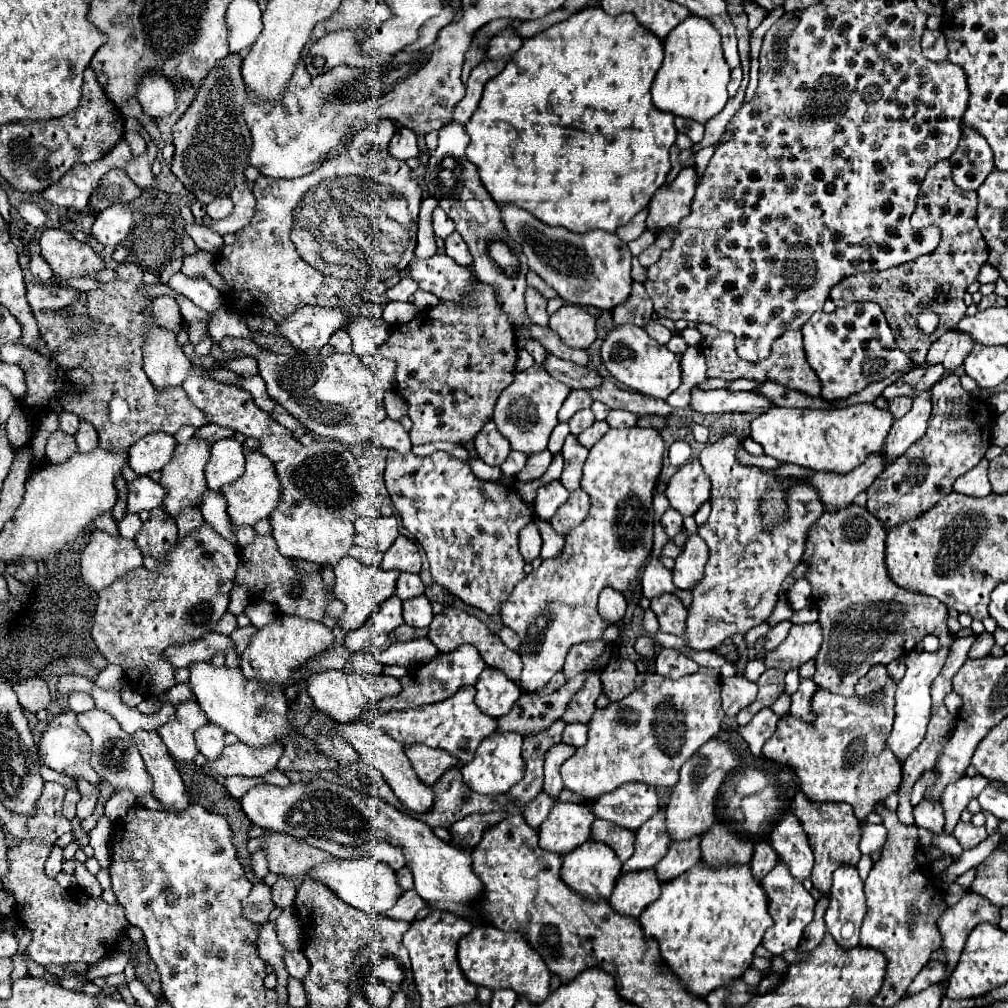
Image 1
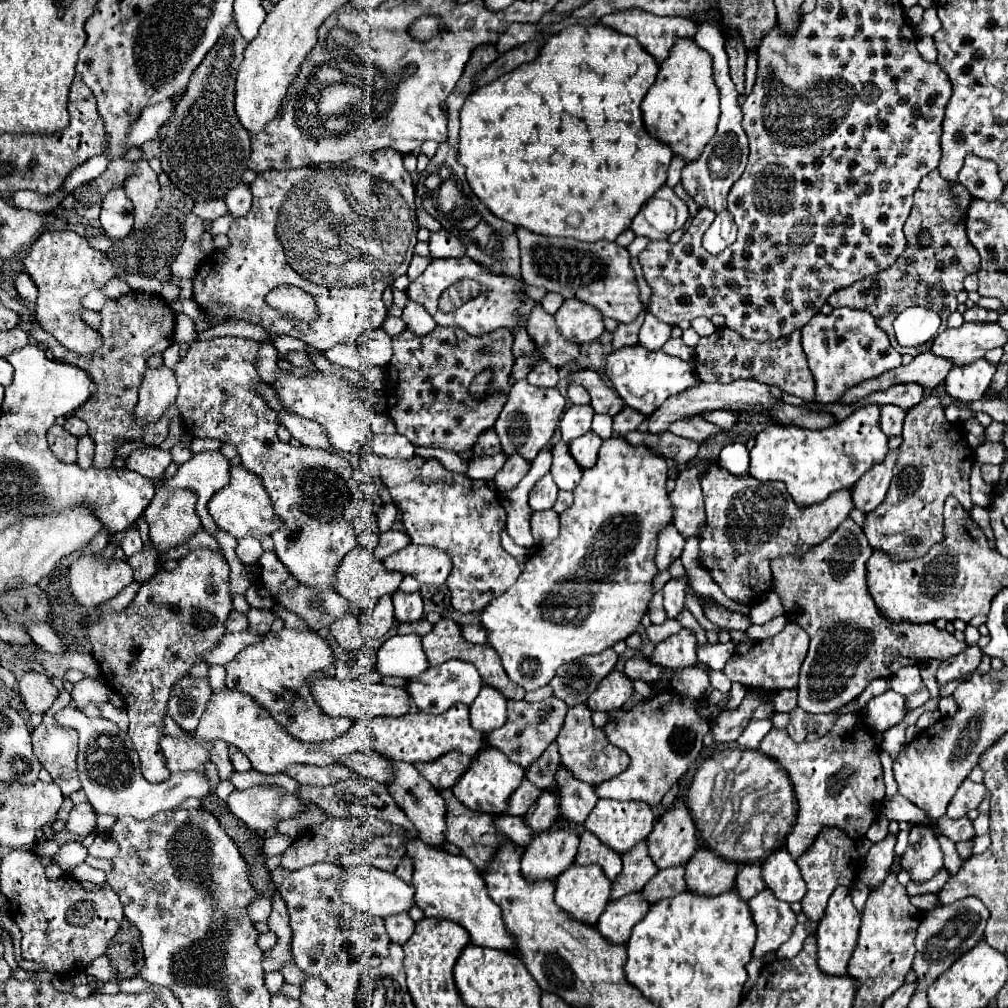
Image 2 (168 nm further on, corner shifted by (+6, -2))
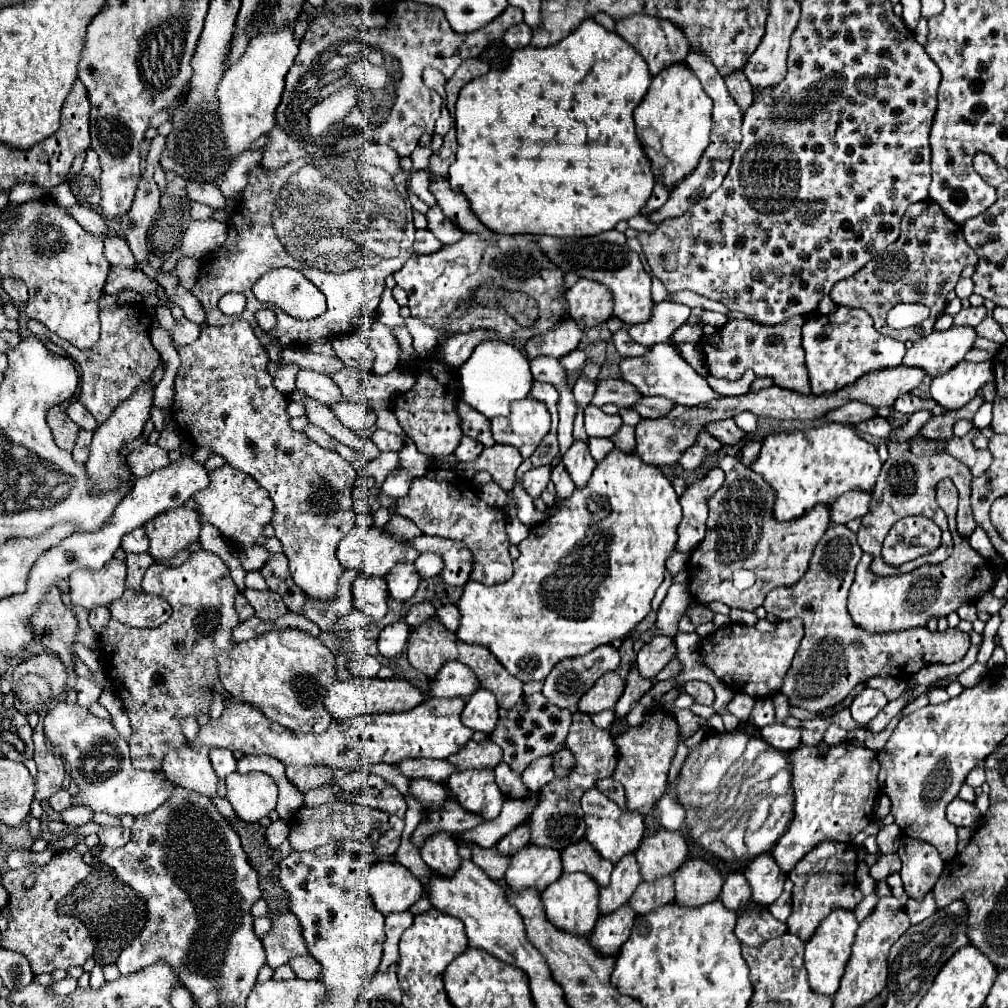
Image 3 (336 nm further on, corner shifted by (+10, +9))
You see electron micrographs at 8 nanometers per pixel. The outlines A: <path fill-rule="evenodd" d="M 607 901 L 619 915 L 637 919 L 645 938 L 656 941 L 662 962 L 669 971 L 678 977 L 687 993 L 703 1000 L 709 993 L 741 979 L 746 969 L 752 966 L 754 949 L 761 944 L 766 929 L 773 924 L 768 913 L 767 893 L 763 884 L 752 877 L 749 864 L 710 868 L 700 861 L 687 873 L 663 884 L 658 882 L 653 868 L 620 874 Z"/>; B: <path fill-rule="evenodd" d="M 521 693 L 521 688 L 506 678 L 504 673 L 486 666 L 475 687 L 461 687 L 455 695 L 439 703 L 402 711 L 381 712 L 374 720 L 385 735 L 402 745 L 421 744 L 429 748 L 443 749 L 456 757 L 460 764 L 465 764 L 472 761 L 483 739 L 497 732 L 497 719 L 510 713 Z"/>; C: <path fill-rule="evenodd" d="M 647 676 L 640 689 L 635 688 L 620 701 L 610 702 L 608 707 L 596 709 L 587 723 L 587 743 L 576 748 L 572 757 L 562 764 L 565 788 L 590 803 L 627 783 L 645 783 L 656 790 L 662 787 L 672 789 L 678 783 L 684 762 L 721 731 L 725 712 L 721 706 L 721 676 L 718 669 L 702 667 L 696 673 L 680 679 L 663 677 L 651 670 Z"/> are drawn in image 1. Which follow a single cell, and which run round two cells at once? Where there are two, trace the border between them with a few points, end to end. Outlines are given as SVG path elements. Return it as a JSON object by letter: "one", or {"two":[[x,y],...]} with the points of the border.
{"A":{"two":[[661,884],[659,895],[639,915],[638,919]]},"B":{"two":[[475,687],[475,704],[482,712],[496,720]]},"C":"one"}

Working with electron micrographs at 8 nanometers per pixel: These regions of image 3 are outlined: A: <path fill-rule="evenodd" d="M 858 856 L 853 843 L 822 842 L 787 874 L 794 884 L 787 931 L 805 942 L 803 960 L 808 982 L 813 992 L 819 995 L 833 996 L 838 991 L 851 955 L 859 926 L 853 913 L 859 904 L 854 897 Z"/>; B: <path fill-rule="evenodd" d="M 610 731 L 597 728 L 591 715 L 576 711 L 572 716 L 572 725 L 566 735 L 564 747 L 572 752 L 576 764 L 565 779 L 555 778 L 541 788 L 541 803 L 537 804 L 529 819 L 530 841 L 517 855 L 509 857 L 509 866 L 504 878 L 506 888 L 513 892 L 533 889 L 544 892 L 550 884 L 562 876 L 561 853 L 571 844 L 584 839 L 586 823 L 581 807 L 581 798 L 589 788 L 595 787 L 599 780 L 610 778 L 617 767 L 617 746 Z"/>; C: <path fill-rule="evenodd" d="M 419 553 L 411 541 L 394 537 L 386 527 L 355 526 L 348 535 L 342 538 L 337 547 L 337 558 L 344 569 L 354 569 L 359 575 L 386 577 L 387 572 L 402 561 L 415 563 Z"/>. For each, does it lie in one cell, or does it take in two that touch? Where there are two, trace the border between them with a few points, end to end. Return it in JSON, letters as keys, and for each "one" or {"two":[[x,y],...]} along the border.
{"A":{"two":[[852,911],[840,908],[834,909],[818,925],[807,943]]},"B":{"two":[[529,845],[553,847],[560,853]]},"C":"one"}

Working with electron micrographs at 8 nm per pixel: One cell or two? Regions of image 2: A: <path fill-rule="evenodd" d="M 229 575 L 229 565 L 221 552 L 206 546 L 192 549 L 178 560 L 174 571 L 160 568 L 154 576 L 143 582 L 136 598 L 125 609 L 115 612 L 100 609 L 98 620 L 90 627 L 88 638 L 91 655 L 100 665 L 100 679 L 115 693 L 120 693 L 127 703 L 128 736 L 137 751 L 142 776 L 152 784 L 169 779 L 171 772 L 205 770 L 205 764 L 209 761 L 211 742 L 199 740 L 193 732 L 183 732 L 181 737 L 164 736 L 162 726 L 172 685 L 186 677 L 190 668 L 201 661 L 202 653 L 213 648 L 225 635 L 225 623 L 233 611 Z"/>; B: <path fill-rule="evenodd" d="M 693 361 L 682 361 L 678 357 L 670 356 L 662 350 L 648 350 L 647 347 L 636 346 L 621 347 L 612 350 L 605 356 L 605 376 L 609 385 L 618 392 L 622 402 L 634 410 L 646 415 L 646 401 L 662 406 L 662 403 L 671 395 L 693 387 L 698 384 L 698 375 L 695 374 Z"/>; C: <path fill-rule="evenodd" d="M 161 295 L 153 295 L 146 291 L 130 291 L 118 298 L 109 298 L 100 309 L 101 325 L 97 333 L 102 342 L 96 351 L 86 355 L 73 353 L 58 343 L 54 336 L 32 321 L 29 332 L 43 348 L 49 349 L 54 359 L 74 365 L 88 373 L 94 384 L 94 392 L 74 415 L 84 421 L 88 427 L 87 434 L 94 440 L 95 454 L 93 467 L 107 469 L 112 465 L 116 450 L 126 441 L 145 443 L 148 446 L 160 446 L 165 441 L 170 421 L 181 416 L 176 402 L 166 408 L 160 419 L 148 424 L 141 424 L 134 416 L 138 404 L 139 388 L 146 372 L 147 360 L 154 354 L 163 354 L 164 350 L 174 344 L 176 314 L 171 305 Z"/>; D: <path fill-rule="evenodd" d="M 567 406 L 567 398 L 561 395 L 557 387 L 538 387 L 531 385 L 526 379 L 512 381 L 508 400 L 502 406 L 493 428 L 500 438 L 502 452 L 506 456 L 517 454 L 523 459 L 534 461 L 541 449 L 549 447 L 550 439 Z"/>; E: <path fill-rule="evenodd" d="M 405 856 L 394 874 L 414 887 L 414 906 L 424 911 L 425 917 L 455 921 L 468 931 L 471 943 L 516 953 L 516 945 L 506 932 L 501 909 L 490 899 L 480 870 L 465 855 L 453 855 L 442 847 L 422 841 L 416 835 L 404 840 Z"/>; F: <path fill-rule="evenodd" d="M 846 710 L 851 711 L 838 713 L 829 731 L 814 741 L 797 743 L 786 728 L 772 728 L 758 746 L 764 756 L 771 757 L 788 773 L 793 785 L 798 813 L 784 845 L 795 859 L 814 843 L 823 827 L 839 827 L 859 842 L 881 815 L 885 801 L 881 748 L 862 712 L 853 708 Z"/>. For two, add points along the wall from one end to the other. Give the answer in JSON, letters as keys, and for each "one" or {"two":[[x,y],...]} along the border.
{"A":{"two":[[163,735],[158,743],[160,752],[165,758],[166,767],[170,772]]},"B":"one","C":"one","D":"one","E":{"two":[[405,856],[412,864],[411,883]]},"F":"one"}

